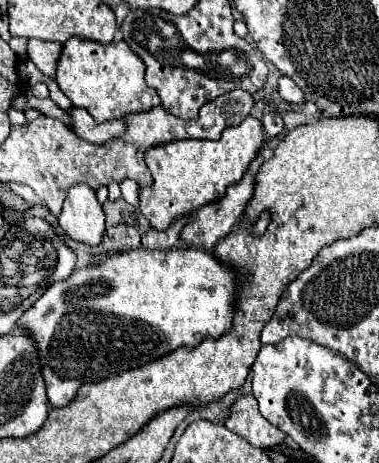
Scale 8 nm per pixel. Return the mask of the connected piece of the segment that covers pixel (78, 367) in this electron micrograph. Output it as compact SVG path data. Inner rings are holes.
M130 249L112 253L98 265L86 265L76 269L68 279L52 283L16 321L16 327L28 331L38 347L38 363L46 383L48 403L52 407L66 407L84 383L130 371L164 357L178 347L194 347L206 337L220 337L230 331L236 291L234 271L214 259L208 251Z

